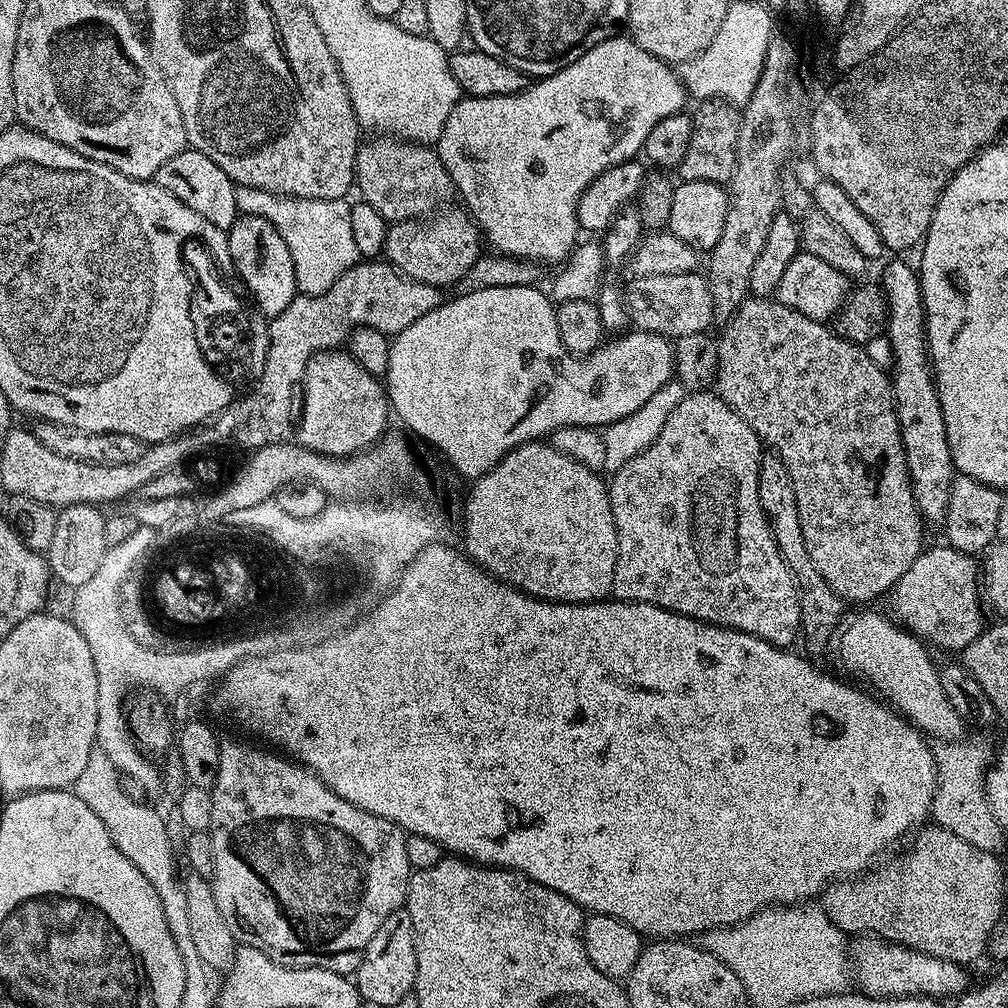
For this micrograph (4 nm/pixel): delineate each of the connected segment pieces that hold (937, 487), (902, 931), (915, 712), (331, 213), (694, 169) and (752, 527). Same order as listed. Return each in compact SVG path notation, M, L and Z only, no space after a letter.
M892 258L892 261L881 270L880 277L878 277L878 283L884 291L884 297L888 303L886 335L892 351L892 363L890 365L892 397L896 403L896 417L898 418L898 426L902 434L906 466L912 479L912 493L916 499L916 505L921 517L929 525L936 524L936 526L940 526L944 522L944 511L948 509L948 495L954 479L954 465L950 454L950 442L946 438L946 422L942 414L940 399L936 393L936 382L928 354L928 338L924 318L924 299L920 289L920 274L913 265L911 268L904 260L907 259Z
M924 826L915 833L916 849L908 852L901 858L900 864L888 864L885 868L877 867L875 870L869 871L867 874L861 874L855 878L845 878L842 880L833 880L827 888L824 889L819 897L819 907L839 926L840 931L845 934L875 934L882 940L888 940L891 944L901 944L904 948L911 948L913 952L924 952L928 956L934 958L942 958L949 960L961 966L968 966L971 960L982 957L988 951L988 935L990 930L994 930L994 926L1005 915L1004 912L1004 872L1000 869L1000 860L990 852L983 852L976 849L970 842L963 841L956 834L952 834L950 830L939 826Z
M883 611L851 612L841 616L830 640L830 649L840 659L841 666L869 680L899 715L915 724L927 737L937 736L940 742L959 741L966 731L964 719L950 706L940 685L938 664L928 657L925 641L893 622Z
M236 189L237 213L266 218L282 234L295 266L297 289L303 295L317 296L324 293L334 281L360 259L354 234L350 231L352 204L342 200L297 200L295 196L276 196L266 190Z
M724 99L701 100L696 106L696 112L691 113L690 147L686 150L686 158L682 158L680 163L679 179L690 182L714 182L727 186L734 174L734 166L738 158L741 109Z
M712 390L684 394L681 401L674 406L673 412L666 418L665 424L652 444L636 457L630 458L617 472L611 473L610 483L607 485L608 501L618 538L611 595L617 600L634 604L653 604L668 612L689 616L691 620L715 624L717 628L732 628L736 632L745 632L776 648L787 649L792 646L796 636L798 640L798 629L801 627L800 596L796 592L796 581L792 579L792 571L778 550L776 539L768 528L768 520L758 502L758 470L761 455L762 441L756 435L756 431L719 394Z

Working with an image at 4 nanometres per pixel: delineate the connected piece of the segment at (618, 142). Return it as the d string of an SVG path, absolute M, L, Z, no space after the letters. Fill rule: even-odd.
M624 34L609 36L607 40L600 44L595 44L590 51L582 54L582 58L575 60L570 66L558 70L553 76L546 76L529 83L524 91L513 96L464 96L450 110L446 118L443 130L440 131L440 139L435 141L434 149L438 155L438 162L446 168L450 178L455 184L455 191L458 196L465 200L467 211L473 220L476 221L477 228L480 229L483 239L493 244L495 251L501 256L510 256L517 260L537 262L541 260L544 264L556 264L567 261L573 249L578 244L578 237L582 229L580 223L576 221L576 204L580 200L580 195L588 189L590 182L598 178L607 168L618 166L622 162L633 159L643 149L646 142L646 134L662 122L662 118L670 118L670 114L685 111L684 98L686 99L686 89L673 65L659 60L654 54L642 50L636 45L635 40Z

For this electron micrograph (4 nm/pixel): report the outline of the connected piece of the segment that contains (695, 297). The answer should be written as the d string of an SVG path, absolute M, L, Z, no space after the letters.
M700 272L654 274L653 276L642 276L633 279L633 281L633 284L627 285L626 288L626 303L628 305L628 319L639 331L653 332L659 336L675 338L686 334L694 334L695 332L708 332L713 327L714 317L708 281Z

